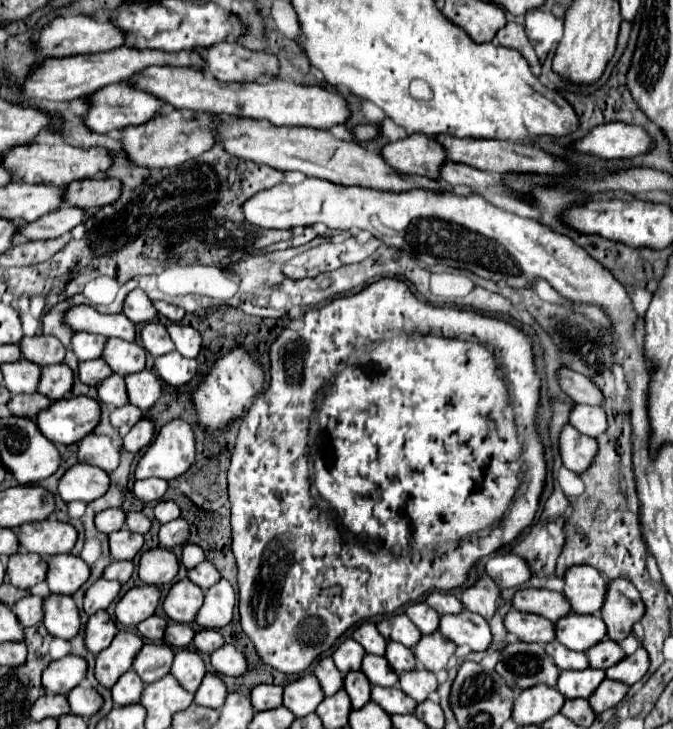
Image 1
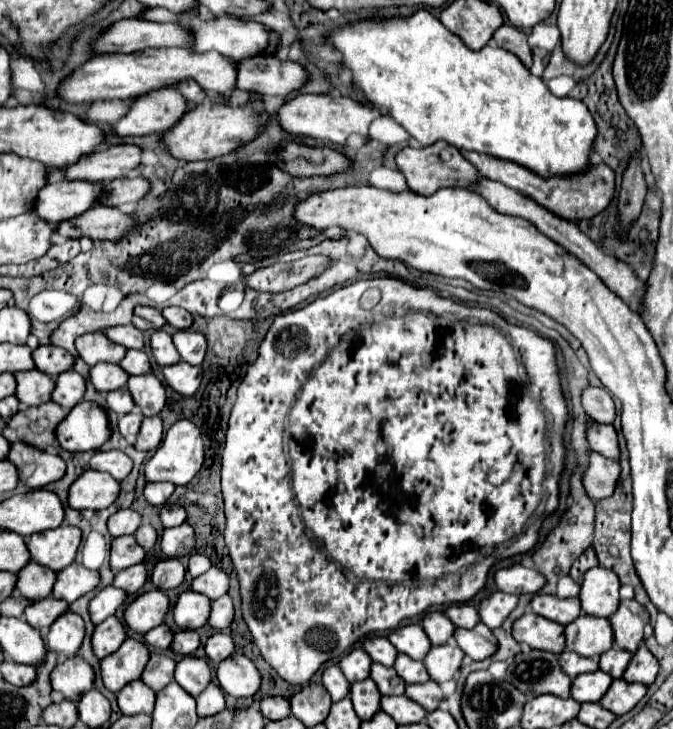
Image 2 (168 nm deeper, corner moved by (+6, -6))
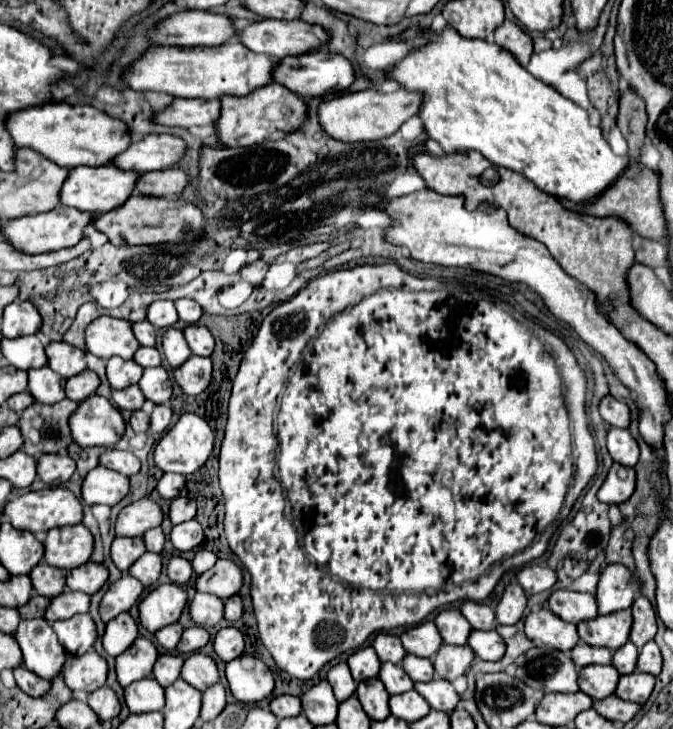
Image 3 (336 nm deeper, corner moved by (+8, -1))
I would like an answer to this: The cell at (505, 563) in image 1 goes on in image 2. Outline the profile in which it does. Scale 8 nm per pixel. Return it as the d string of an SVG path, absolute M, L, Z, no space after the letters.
M515 563L511 567L499 569L495 573L495 583L497 589L503 593L513 593L513 595L537 595L543 589L543 575L535 569L529 569L521 563Z

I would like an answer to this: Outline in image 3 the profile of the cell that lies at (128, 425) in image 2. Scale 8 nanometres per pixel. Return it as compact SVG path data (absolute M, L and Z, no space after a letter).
M135 410L135 412L131 414L129 424L131 424L131 428L133 428L135 432L147 432L147 430L149 430L149 416L147 416L143 410Z

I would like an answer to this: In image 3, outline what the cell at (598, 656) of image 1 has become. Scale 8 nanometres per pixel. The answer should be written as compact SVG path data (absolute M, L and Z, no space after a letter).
M633 642L623 644L619 650L613 652L613 666L617 668L619 674L631 674L635 670L639 648L633 646Z

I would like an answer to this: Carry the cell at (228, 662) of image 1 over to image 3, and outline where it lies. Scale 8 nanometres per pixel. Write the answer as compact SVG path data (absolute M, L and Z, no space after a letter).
M249 654L227 662L225 678L229 682L231 694L239 702L259 702L271 694L275 684L271 670L259 658Z

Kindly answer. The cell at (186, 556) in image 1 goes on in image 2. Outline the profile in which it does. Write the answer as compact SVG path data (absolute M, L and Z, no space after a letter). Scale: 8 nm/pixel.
M195 553L195 555L189 557L189 567L187 567L187 571L191 573L191 577L203 575L209 567L211 567L211 559L209 559L209 557L199 555L199 553Z

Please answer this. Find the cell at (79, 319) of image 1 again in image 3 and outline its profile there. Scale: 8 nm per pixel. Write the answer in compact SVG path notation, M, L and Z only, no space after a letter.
M147 320L133 322L131 330L133 330L133 334L141 346L155 346L155 328Z

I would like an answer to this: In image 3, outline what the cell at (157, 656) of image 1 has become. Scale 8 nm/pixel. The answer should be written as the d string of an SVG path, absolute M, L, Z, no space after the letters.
M165 652L165 654L161 654L157 658L157 662L153 666L153 678L165 688L165 686L173 684L179 678L181 666L183 666L183 658L181 656Z

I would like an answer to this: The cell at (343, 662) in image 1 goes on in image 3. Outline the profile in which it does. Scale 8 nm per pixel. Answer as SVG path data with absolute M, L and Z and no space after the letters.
M371 646L355 650L347 658L347 664L349 664L349 670L351 670L355 682L361 682L365 678L375 678L377 670L381 666L381 662L379 662L379 658L377 658L377 654L375 654L375 650Z

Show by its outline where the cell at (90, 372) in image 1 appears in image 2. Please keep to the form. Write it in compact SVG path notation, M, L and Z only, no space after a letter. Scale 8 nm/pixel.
M99 363L99 365L91 367L91 383L101 393L109 393L109 391L125 387L127 379L129 379L129 375L119 365Z

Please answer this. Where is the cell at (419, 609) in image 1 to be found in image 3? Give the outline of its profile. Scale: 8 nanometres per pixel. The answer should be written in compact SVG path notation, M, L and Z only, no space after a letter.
M453 608L441 610L435 618L435 626L445 644L465 644L471 632L471 626L465 616Z

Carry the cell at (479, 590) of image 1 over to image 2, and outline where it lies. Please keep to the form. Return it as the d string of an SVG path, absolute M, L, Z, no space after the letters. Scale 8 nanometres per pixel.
M497 591L497 593L489 595L487 599L483 599L477 605L477 609L479 609L481 621L489 629L497 629L511 615L511 611L517 607L517 603L519 603L519 597L517 595L509 595L509 593Z

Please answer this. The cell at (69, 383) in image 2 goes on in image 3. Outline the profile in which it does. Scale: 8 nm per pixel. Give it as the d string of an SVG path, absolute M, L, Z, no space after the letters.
M83 370L71 378L67 378L65 382L65 396L73 402L81 402L87 396L91 396L99 386L99 378L95 372L91 370Z

